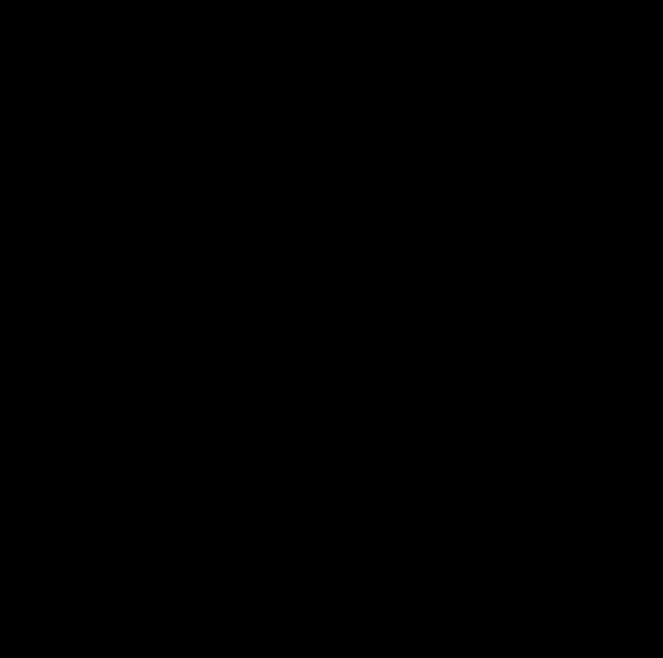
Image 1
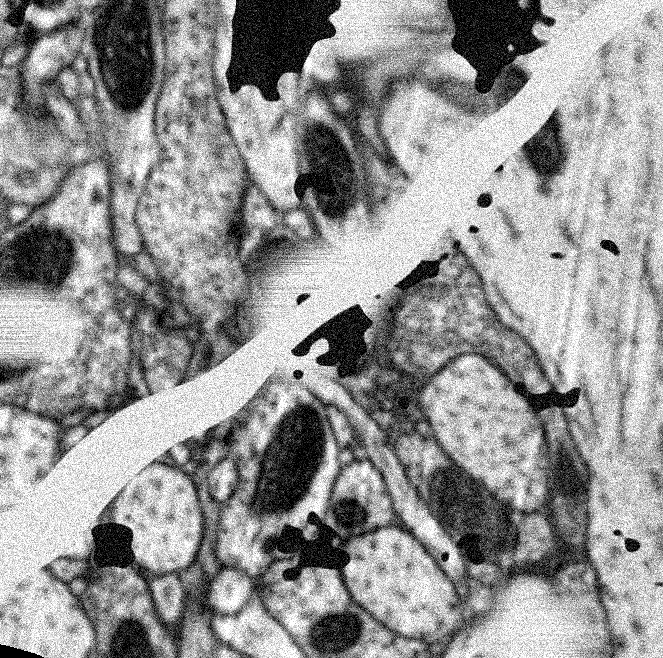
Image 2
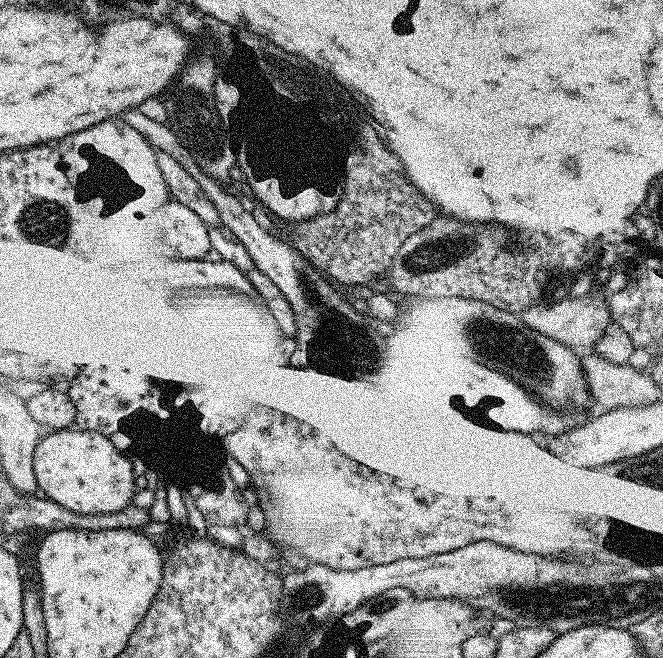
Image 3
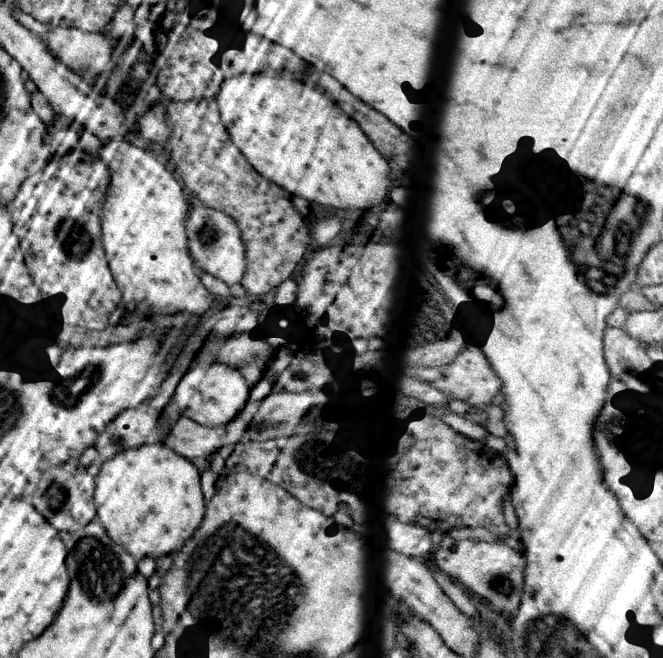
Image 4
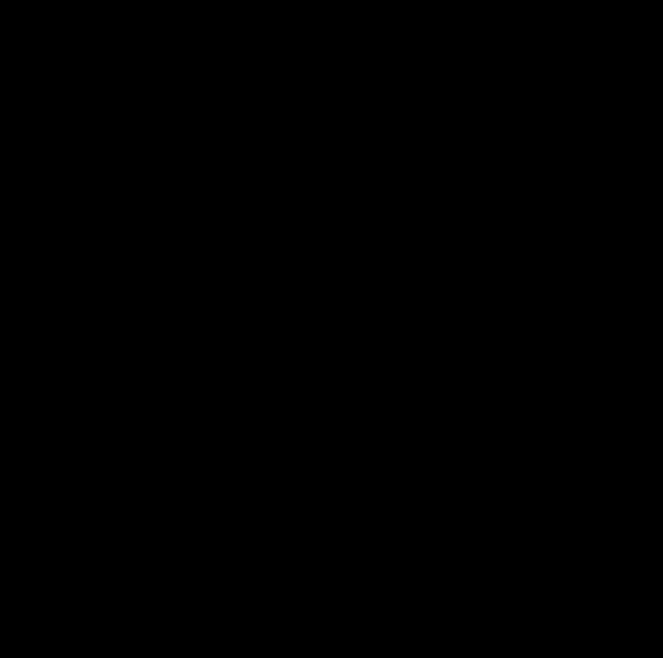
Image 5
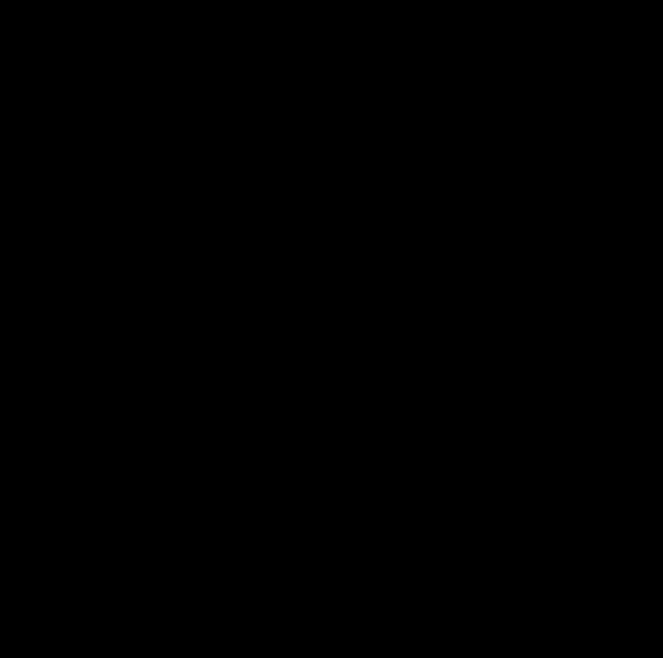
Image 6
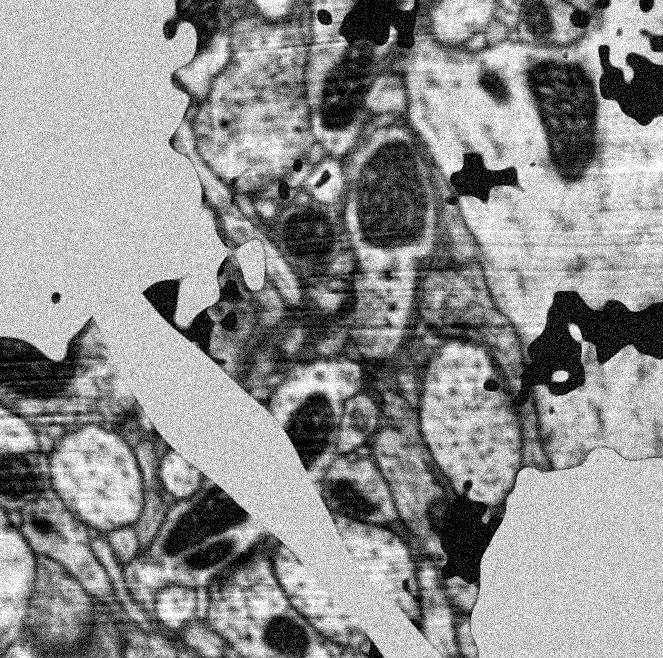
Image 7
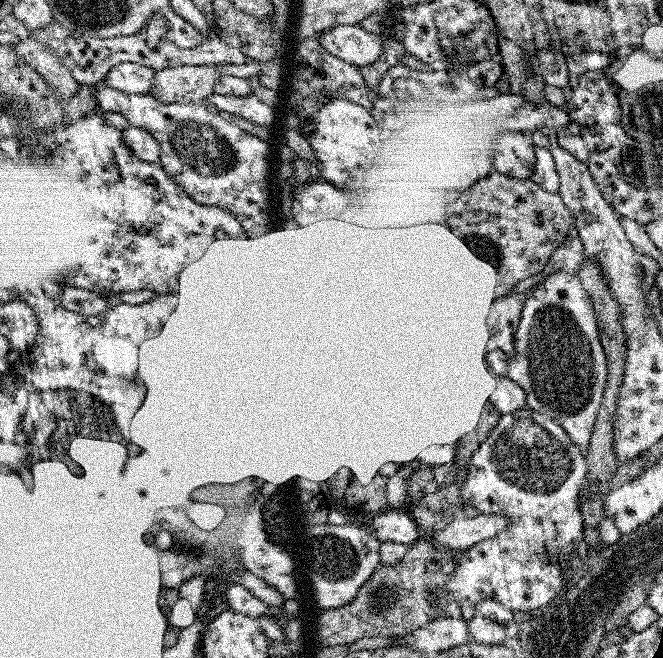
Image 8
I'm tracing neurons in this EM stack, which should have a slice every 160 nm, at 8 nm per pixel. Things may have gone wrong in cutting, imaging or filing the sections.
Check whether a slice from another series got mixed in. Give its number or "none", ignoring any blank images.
8

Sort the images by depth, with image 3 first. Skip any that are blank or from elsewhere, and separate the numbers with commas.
3, 2, 7, 4

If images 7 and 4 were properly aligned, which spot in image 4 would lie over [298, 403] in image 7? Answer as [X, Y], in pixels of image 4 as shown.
[247, 370]

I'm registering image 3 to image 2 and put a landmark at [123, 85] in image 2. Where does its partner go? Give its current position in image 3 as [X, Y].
[471, 590]

